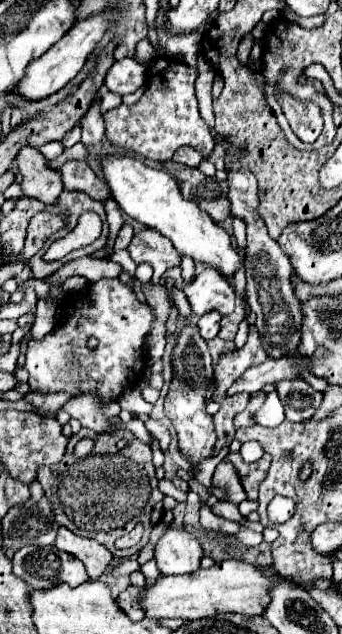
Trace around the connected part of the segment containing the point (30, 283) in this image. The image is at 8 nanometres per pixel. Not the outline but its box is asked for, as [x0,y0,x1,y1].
[17,278,50,300]

